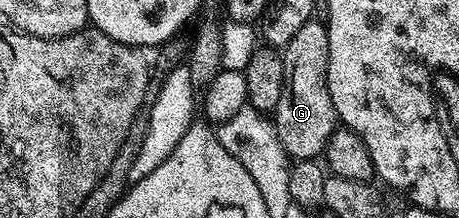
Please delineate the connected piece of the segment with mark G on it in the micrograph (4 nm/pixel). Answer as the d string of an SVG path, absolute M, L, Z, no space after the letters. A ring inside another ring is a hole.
M310 20L307 24L303 24L303 28L299 28L299 32L295 32L295 36L291 36L291 40L283 48L283 57L285 59L285 69L287 71L285 79L283 80L283 96L279 96L279 104L275 111L275 125L277 128L277 135L283 144L283 148L289 153L290 159L293 160L317 160L325 153L325 145L334 130L338 129L339 119L335 108L331 104L331 92L327 88L327 64L329 63L329 28L324 21Z

